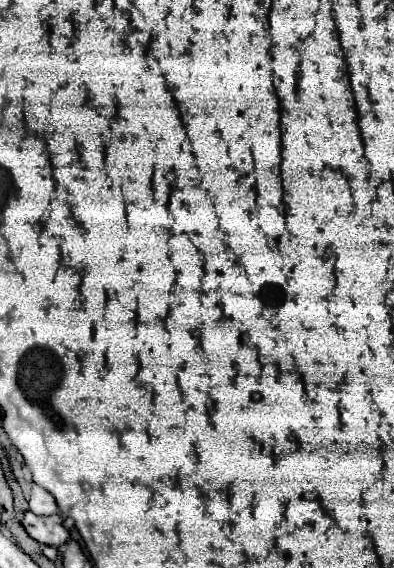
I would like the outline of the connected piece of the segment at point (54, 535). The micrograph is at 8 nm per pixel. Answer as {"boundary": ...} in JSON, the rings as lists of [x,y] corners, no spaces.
{"boundary":[[[32,511],[24,513],[22,525],[26,527],[28,535],[34,537],[38,543],[60,547],[68,541],[70,531],[64,527],[62,515],[50,515],[50,517],[38,517]]]}

